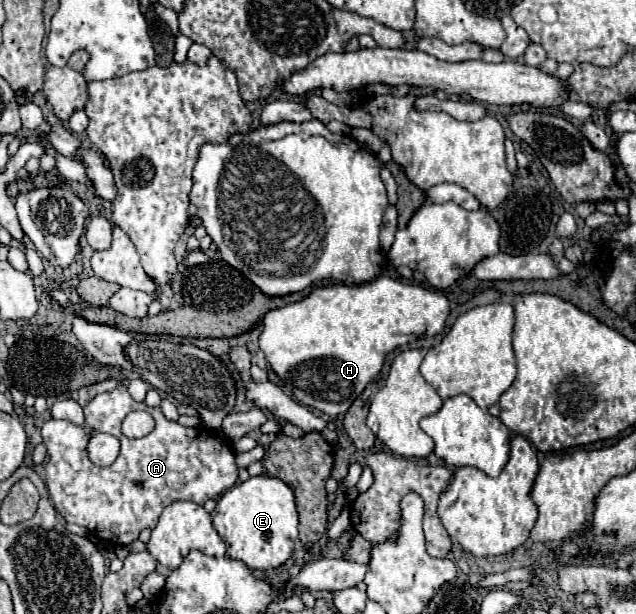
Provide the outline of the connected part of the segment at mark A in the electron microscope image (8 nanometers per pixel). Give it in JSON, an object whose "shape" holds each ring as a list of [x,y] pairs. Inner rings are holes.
{"shape":[[[119,383],[109,393],[97,395],[93,401],[85,405],[85,425],[83,427],[71,425],[69,421],[49,419],[43,425],[41,435],[43,435],[43,443],[47,445],[47,453],[49,453],[49,461],[45,463],[45,483],[55,503],[55,509],[63,515],[67,523],[77,523],[81,527],[87,527],[93,535],[105,541],[111,541],[113,545],[129,545],[139,537],[143,529],[147,527],[153,529],[159,521],[161,511],[173,501],[193,501],[193,503],[203,505],[207,499],[217,499],[221,493],[231,489],[239,477],[239,467],[235,463],[235,451],[229,441],[221,439],[219,435],[211,431],[205,431],[199,427],[183,427],[177,421],[169,421],[161,413],[159,407],[151,409],[145,403],[137,403],[129,395],[123,383]],[[137,409],[149,411],[153,415],[155,429],[141,439],[127,439],[121,433],[121,423],[131,411],[137,411]],[[91,429],[111,433],[121,441],[121,453],[111,467],[97,467],[89,461],[85,445],[87,445]]]}

